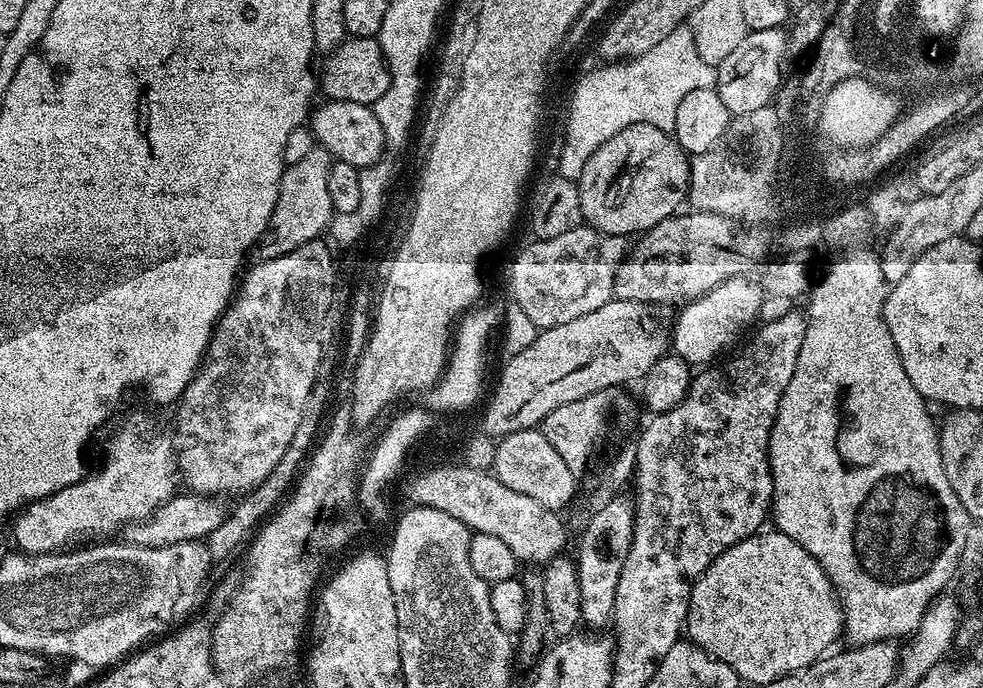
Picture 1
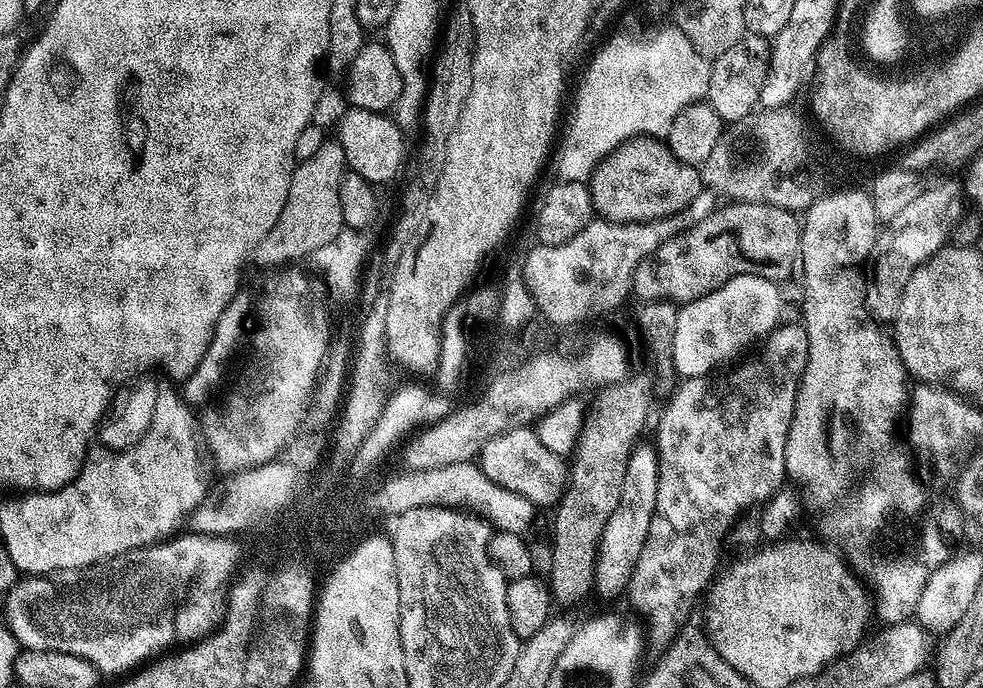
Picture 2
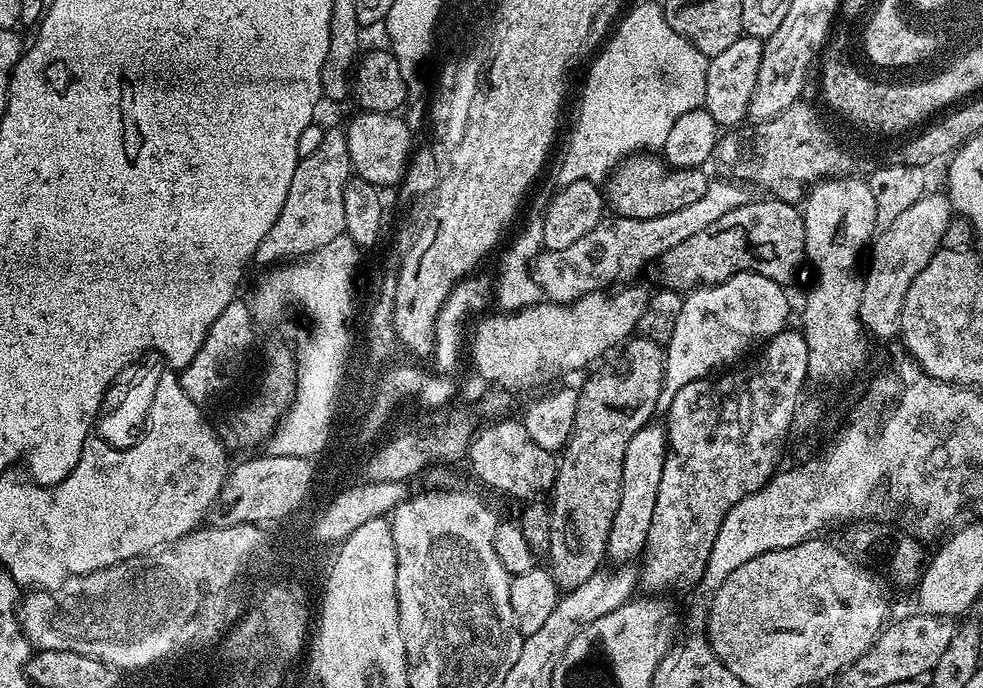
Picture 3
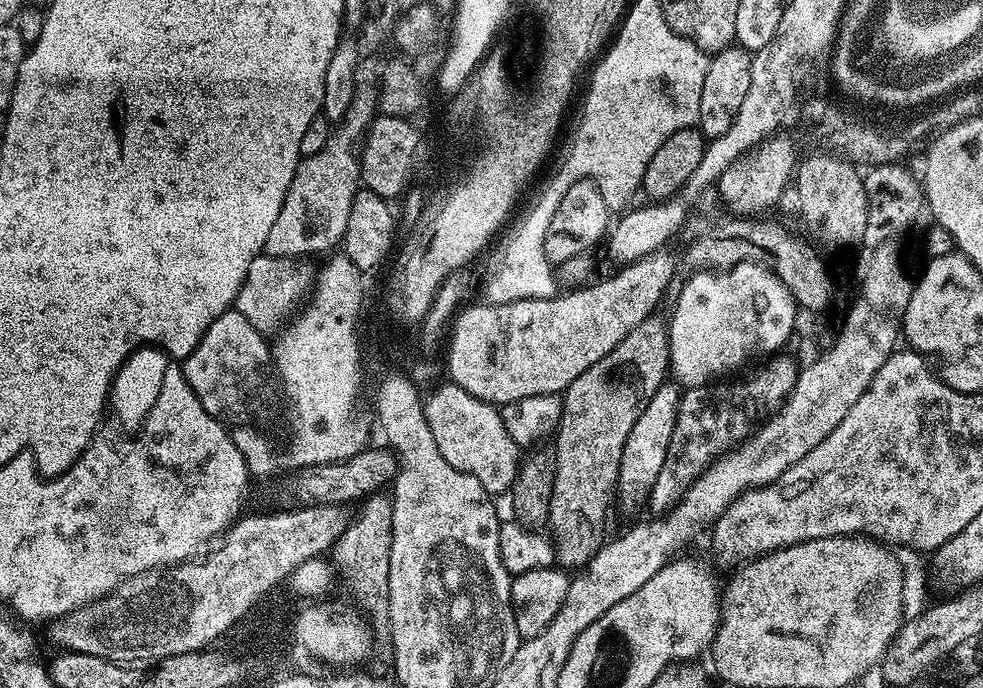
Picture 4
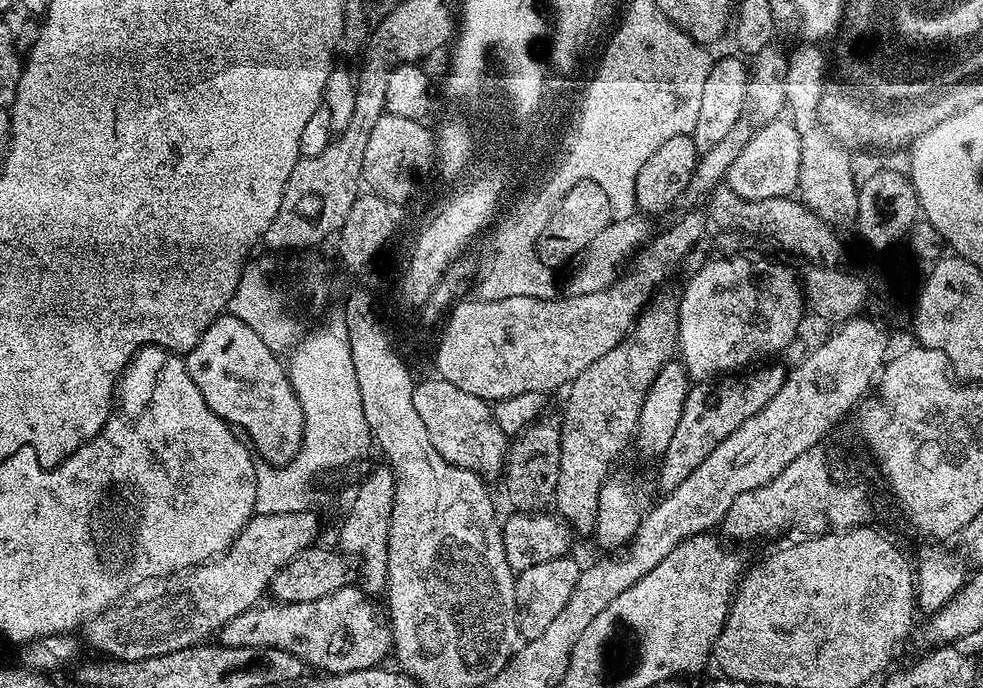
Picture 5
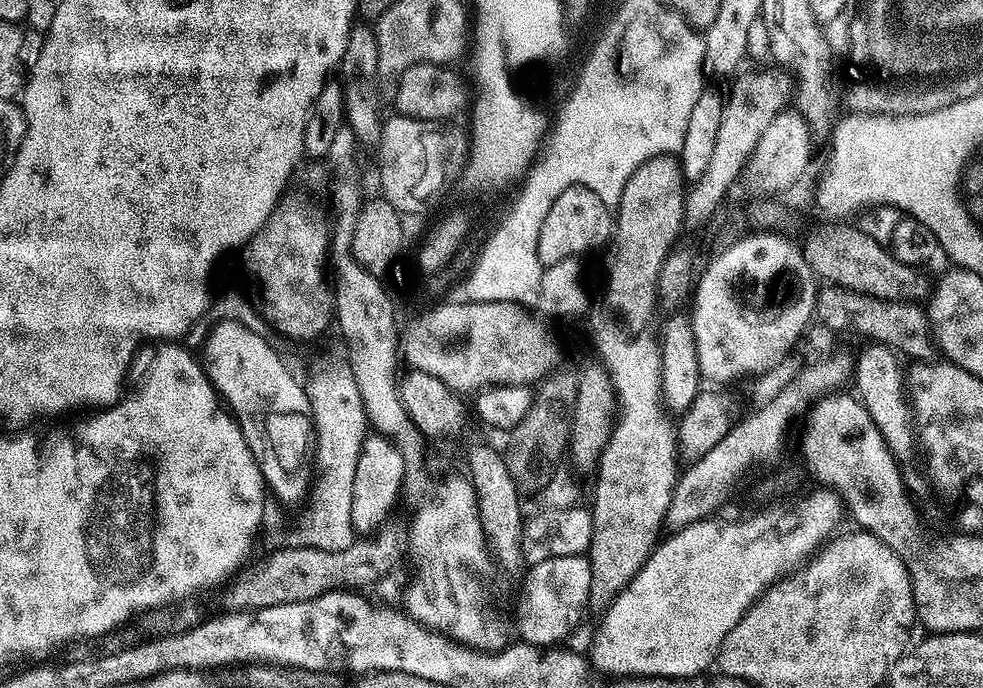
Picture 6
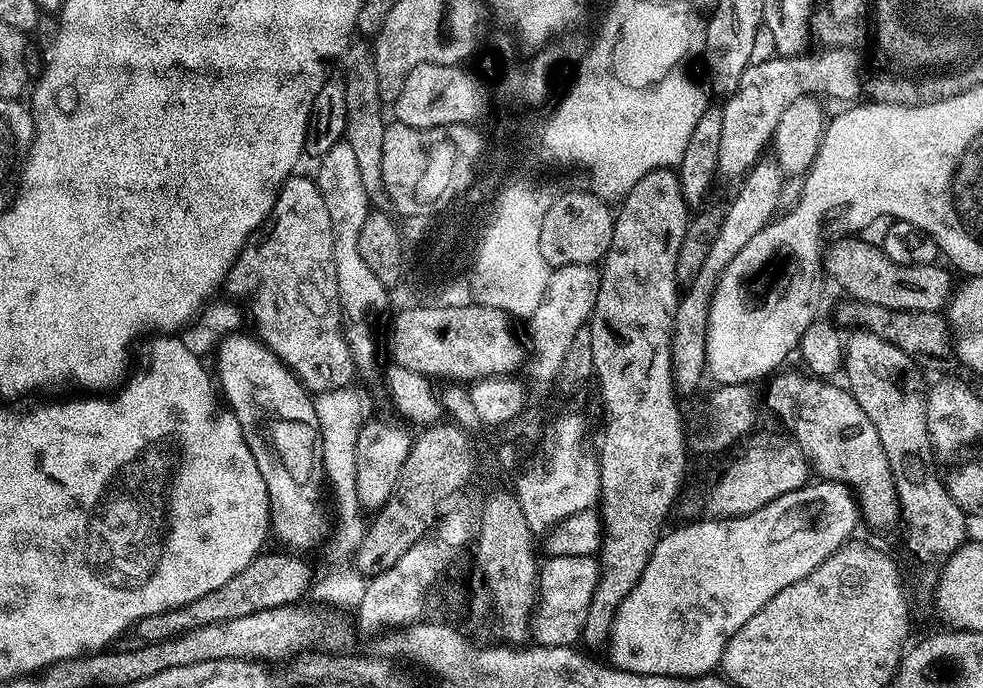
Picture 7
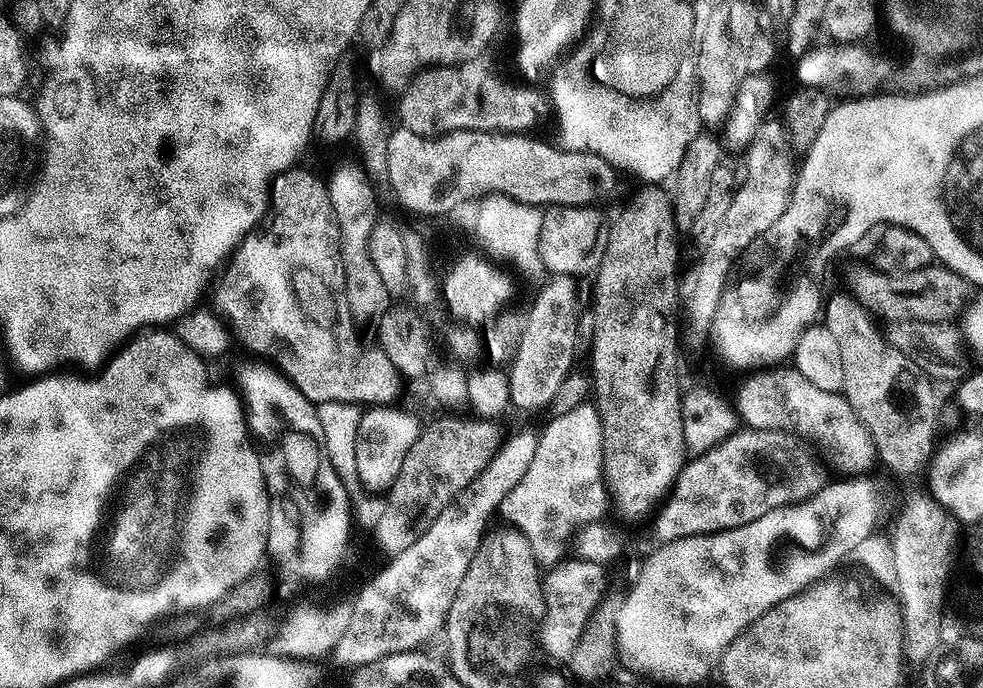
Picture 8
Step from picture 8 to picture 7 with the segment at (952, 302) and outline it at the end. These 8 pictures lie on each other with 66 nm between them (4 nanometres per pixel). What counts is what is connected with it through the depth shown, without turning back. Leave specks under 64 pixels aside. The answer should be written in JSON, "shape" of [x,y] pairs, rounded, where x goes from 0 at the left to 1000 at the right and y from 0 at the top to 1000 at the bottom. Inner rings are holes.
{"shape":[[[863,343],[860,349],[850,349],[846,356],[839,359],[836,366],[836,390],[842,394],[857,417],[862,429],[871,436],[881,436],[883,439],[893,439],[897,445],[905,445],[911,451],[924,451],[927,453],[951,453],[955,455],[961,439],[965,435],[966,423],[970,411],[964,403],[964,395],[960,390],[955,390],[952,384],[930,384],[931,381],[916,382],[902,372],[898,359],[894,353],[886,355],[883,349],[870,349]]]}

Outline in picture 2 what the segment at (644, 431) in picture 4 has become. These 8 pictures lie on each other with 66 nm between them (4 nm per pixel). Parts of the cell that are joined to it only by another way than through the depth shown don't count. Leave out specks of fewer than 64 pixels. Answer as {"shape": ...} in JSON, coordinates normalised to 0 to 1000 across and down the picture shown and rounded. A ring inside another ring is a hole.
{"shape":[[[662,644],[654,645],[643,653],[637,672],[637,695],[633,695],[633,718],[616,753],[610,785],[606,789],[602,852],[605,865],[610,865],[614,872],[627,872],[630,866],[632,871],[638,862],[649,805],[653,802],[661,767],[665,724],[669,715],[669,674],[666,650]]]}

